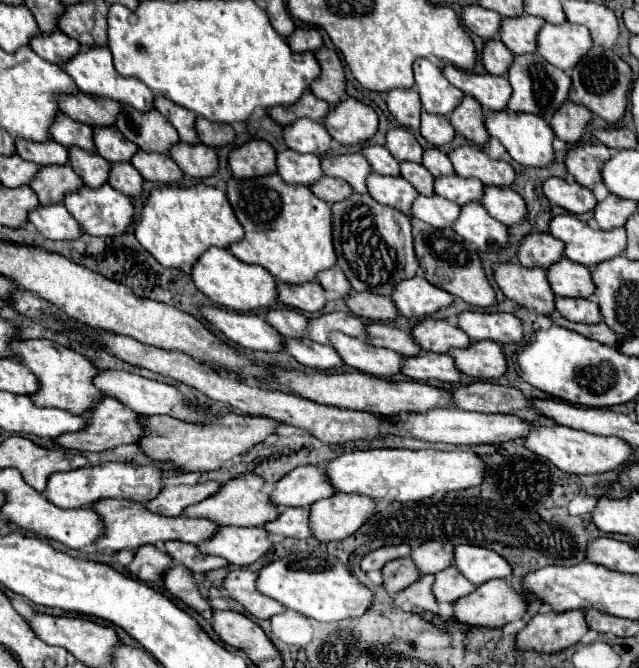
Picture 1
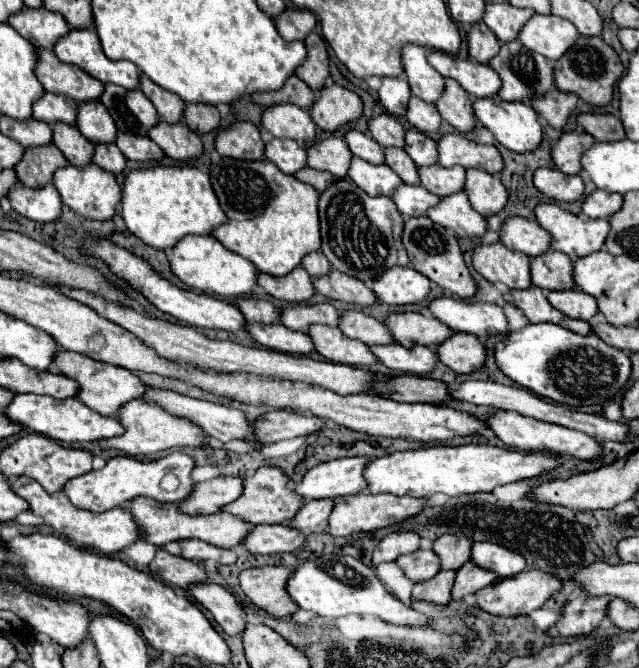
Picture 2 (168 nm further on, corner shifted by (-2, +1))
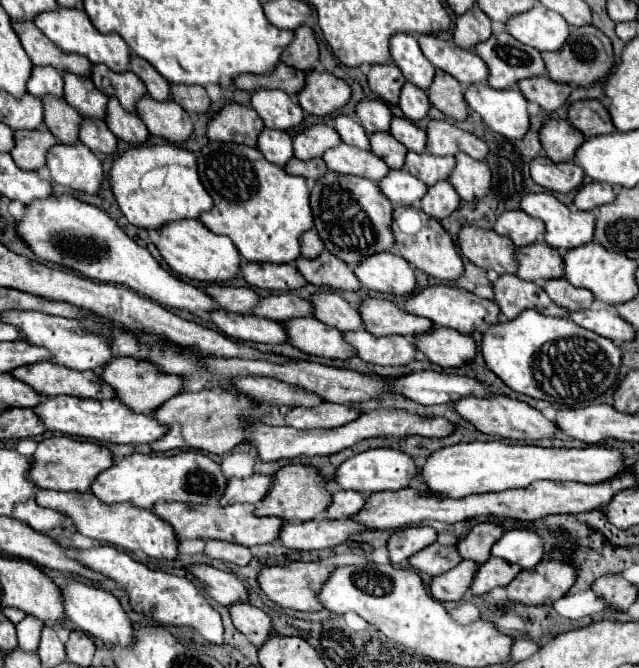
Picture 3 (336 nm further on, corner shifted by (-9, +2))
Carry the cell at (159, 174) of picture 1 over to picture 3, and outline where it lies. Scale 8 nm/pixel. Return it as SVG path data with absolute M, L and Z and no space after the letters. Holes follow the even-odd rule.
M118 99L108 101L108 113L106 113L106 125L108 129L128 145L144 145L150 137L146 125L142 119L134 113L128 113L122 109Z

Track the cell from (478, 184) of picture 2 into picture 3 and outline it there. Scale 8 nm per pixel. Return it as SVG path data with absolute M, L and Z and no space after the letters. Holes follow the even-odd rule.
M464 153L456 155L456 167L450 175L450 183L464 201L484 199L486 191L490 191L490 179L492 175L486 163L476 161Z

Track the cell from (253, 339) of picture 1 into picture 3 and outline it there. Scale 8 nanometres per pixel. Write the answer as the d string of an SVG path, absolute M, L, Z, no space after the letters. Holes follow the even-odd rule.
M52 195L30 203L30 207L26 207L26 215L18 223L18 233L40 259L70 267L90 279L124 285L164 307L184 309L194 315L212 313L216 309L216 303L208 293L164 271L148 249L134 243L104 211L70 195Z

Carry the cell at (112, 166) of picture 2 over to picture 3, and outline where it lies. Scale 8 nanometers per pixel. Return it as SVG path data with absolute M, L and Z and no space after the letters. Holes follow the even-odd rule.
M84 119L80 125L80 141L94 153L102 155L114 155L118 147L118 139L112 135L112 131L106 127L106 123Z

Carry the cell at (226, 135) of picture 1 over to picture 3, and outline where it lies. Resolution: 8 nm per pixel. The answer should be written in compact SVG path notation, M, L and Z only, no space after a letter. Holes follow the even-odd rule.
M170 85L172 101L176 101L190 115L200 115L210 109L210 97L204 87L182 87Z

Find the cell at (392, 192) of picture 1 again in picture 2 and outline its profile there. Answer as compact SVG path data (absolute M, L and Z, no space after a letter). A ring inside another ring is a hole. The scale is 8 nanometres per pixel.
M355 156L351 158L347 176L371 196L377 196L377 194L391 196L391 188L395 188L395 184L403 184L399 176L395 176L395 172L387 168L387 164L369 164Z

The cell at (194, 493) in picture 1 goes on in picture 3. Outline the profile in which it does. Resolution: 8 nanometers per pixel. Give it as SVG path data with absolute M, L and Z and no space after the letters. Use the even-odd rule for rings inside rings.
M250 475L246 479L228 479L226 491L220 499L222 507L234 505L234 503L258 503L270 489L272 477L266 475Z

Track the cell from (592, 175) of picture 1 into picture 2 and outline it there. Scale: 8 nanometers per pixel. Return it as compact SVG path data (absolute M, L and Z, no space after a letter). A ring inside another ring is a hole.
M563 132L561 138L551 148L551 158L555 168L559 168L565 174L579 174L581 164L579 156L593 144L593 136L587 132Z

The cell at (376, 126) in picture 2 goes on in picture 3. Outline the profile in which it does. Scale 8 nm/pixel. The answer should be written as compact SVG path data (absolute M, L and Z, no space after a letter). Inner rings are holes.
M370 99L360 101L358 107L356 107L356 115L360 117L362 127L366 129L368 135L372 135L376 131L388 133L392 117L394 117L392 111L388 109L388 105L384 101L380 101L380 99L376 99L376 101L370 101Z

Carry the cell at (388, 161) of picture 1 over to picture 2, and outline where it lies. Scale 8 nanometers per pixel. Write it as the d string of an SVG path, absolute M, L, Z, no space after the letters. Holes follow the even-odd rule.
M347 130L345 132L345 142L353 156L359 156L371 164L383 164L383 150L381 146L367 134L359 130Z

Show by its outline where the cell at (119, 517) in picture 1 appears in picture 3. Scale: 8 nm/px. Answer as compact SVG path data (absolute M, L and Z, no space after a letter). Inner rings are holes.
M156 503L152 511L170 523L174 527L176 539L218 539L218 541L230 541L244 547L254 547L262 543L272 543L282 527L282 521L278 517L256 517L254 505L232 505L232 507L220 507L220 505L190 505L190 503Z

